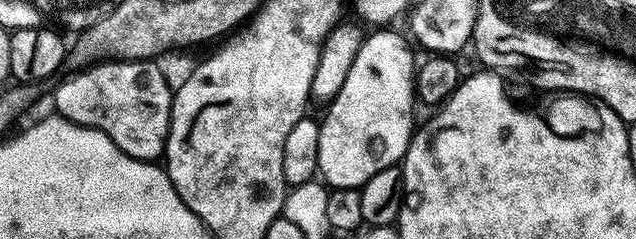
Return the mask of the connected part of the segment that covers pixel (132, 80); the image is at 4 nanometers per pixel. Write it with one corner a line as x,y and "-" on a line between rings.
105,59
78,69
81,69
78,73
73,73
66,81
58,83
57,90
53,93
53,105
57,108
54,110
67,121
106,133
128,157
156,162
164,154
165,144
169,138
169,116
173,110
174,95
160,74
157,64
149,59

